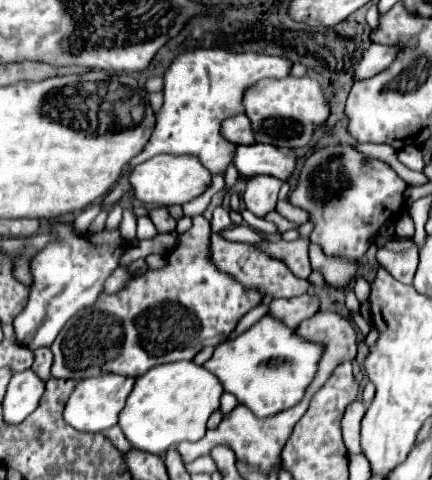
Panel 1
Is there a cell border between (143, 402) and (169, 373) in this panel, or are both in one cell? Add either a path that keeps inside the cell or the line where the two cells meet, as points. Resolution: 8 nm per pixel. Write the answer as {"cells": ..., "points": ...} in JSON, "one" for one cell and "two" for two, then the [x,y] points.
{"cells":"one","points":[[147,402]]}

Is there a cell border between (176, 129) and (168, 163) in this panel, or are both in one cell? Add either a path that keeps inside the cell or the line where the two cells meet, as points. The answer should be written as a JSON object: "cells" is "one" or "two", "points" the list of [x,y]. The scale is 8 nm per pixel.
{"cells":"two","points":[[138,164],[163,153],[178,156],[195,156],[200,161],[200,164],[203,164],[204,168],[207,168],[208,172],[211,172],[213,176]]}

